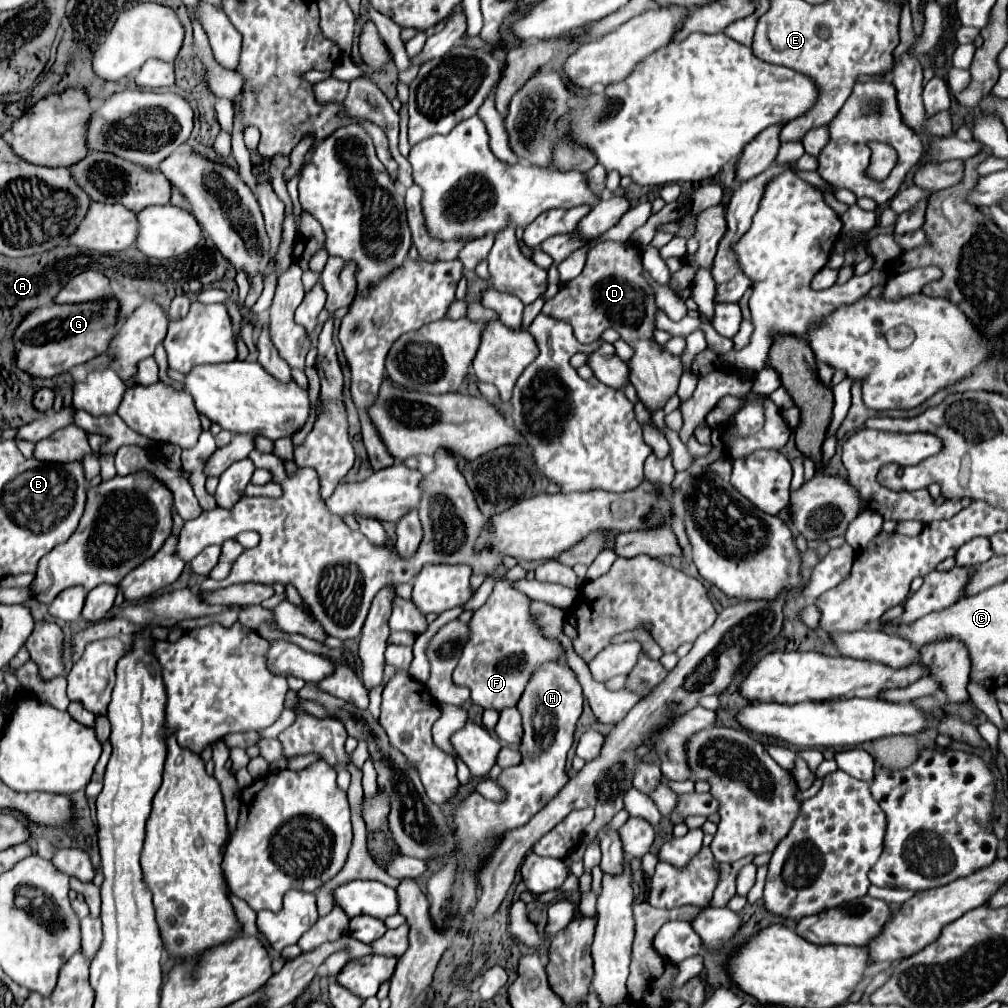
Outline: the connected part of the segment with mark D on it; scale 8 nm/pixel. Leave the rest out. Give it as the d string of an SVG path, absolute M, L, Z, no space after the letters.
M613 240L595 244L587 252L587 264L583 272L571 282L563 284L559 292L543 306L547 316L571 324L573 336L581 344L595 342L607 328L617 330L621 340L633 348L633 356L627 360L629 382L635 386L639 400L649 408L649 412L665 406L669 396L677 392L679 376L683 374L681 364L677 364L677 356L653 340L657 310L655 290L643 276L641 252L631 242Z

